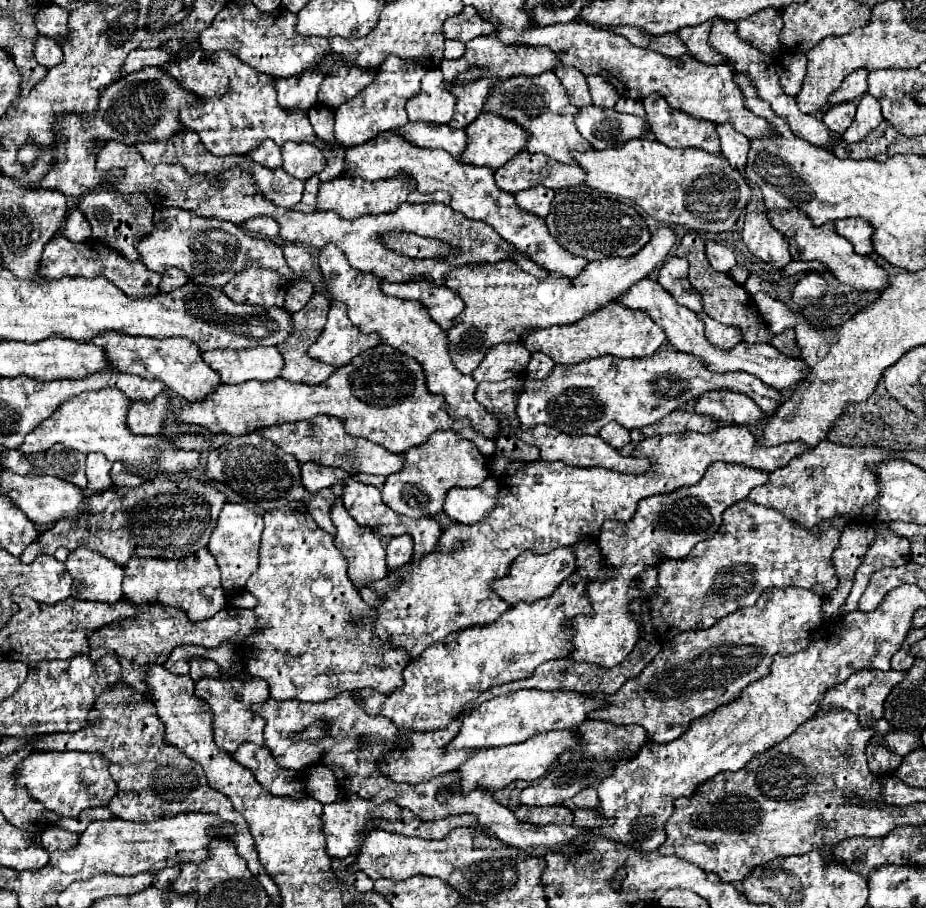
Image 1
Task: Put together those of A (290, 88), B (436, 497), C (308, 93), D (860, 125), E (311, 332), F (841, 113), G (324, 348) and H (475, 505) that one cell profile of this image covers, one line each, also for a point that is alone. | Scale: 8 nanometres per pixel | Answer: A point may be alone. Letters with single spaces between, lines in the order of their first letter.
A C
B
D
E
F
G
H

